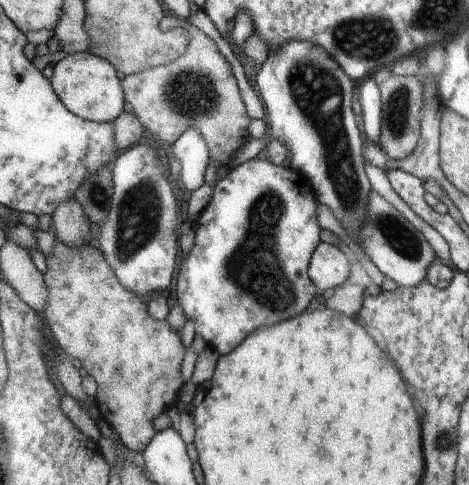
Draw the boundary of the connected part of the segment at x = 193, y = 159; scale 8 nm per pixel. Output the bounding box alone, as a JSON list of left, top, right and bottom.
[171,128,210,194]

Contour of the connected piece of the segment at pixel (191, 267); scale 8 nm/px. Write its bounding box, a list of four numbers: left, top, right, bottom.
[176,157,322,356]

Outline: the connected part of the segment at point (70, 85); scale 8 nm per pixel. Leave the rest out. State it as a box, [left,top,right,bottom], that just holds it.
[51,50,125,121]

